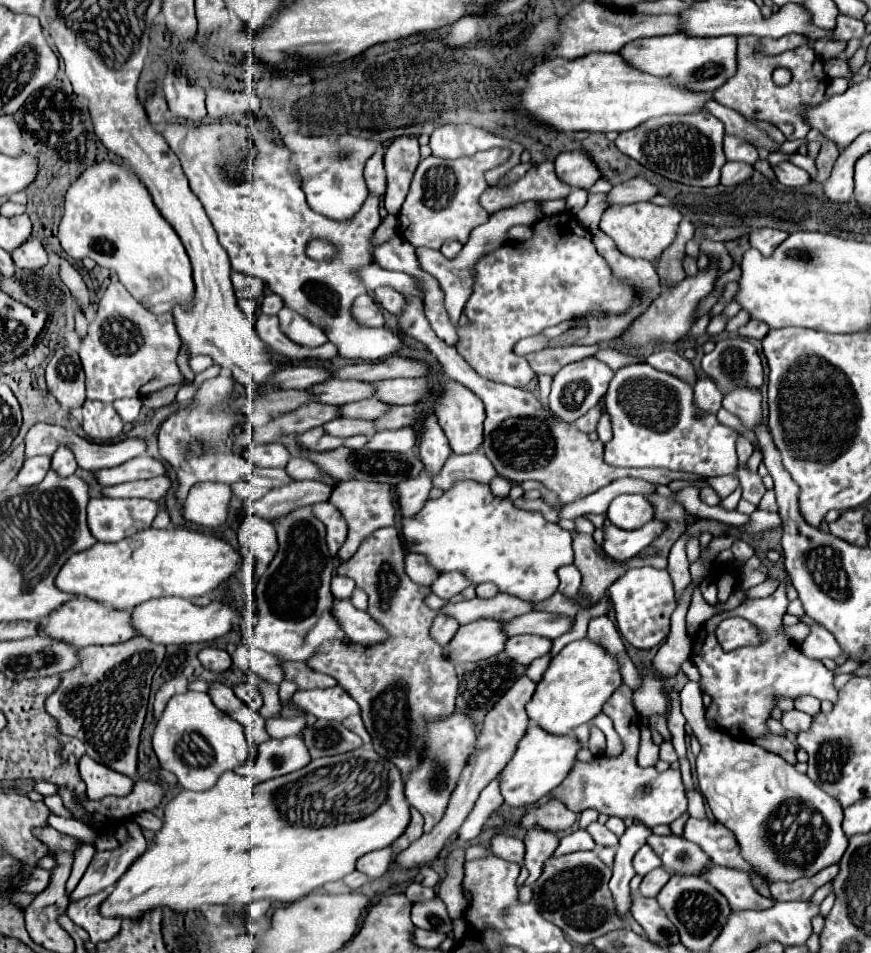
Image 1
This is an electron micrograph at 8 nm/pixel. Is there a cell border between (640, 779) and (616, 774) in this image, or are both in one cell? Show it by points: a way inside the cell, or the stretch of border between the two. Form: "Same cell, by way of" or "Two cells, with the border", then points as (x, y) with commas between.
Same cell, by way of (618, 775)

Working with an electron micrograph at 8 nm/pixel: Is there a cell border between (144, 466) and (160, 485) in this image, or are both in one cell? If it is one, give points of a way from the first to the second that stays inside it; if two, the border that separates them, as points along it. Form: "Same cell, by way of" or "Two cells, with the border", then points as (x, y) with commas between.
Two cells, with the border (102, 487), (120, 485), (124, 482), (138, 481), (139, 479), (150, 479), (151, 477), (164, 476)

